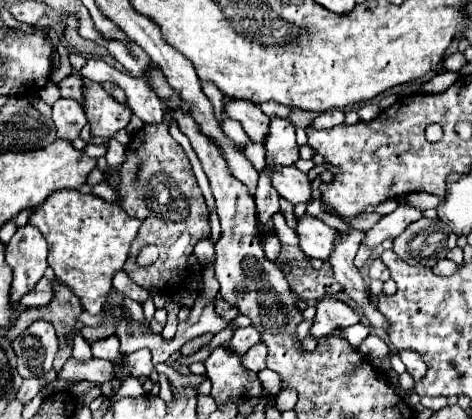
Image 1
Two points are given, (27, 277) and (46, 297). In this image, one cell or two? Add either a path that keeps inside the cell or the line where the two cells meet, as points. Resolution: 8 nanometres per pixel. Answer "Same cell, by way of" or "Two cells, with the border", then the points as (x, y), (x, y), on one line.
Two cells, with the border (18, 304), (19, 300), (23, 298), (25, 294), (28, 294), (28, 291), (31, 291), (36, 286), (36, 283), (39, 283), (40, 279), (47, 274)

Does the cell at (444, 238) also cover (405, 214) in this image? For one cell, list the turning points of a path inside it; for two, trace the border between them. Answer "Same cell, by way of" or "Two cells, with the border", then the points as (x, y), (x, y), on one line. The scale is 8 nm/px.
Two cells, with the border (394, 238), (403, 233), (410, 223), (415, 223), (423, 217)

